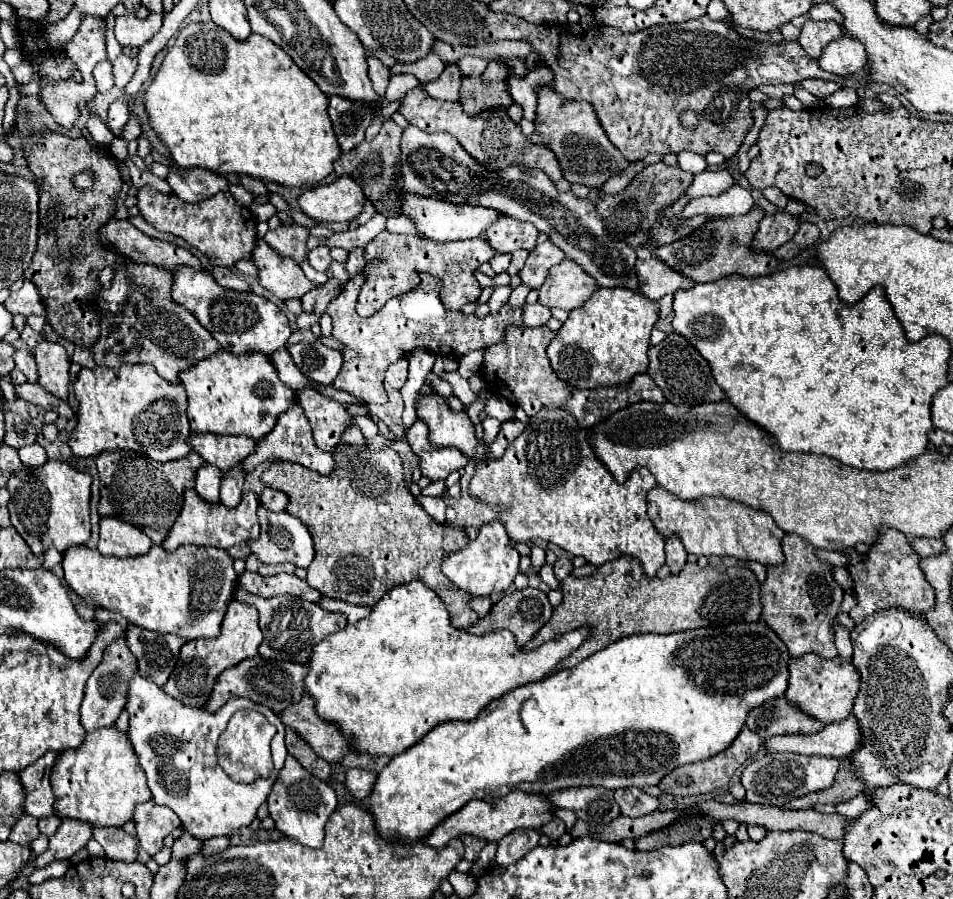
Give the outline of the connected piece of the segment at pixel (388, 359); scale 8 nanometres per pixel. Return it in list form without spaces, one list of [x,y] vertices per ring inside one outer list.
[[[366,272],[356,274],[346,284],[344,292],[330,302],[326,312],[330,314],[334,324],[334,340],[344,344],[342,350],[344,366],[336,376],[334,384],[344,392],[352,392],[356,400],[364,400],[366,404],[384,404],[388,400],[382,388],[384,372],[392,362],[408,358],[414,348],[424,346],[432,354],[460,358],[470,350],[486,348],[492,346],[494,342],[500,342],[506,326],[510,324],[522,326],[522,308],[512,308],[510,304],[504,304],[496,314],[488,314],[484,318],[478,318],[474,314],[448,312],[440,300],[440,288],[442,288],[440,280],[428,276],[426,272],[420,274],[418,288],[414,288],[404,296],[392,298],[376,314],[360,318],[360,314],[356,312],[356,298],[360,294],[360,288],[364,286],[364,280]]]

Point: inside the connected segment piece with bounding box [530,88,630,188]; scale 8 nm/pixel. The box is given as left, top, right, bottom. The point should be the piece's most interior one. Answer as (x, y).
(571, 129)

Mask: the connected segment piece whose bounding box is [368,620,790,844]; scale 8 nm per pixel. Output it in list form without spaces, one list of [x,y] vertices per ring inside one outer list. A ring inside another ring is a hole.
[[[760,620],[756,624],[742,622],[742,624],[730,624],[724,628],[698,628],[698,630],[686,630],[680,634],[664,634],[664,636],[662,634],[626,636],[618,642],[612,642],[604,650],[592,654],[590,658],[582,660],[576,668],[560,670],[560,672],[544,678],[542,682],[536,682],[536,694],[534,694],[534,686],[530,686],[530,698],[526,698],[526,700],[524,700],[526,688],[518,688],[498,700],[492,700],[478,714],[478,718],[474,718],[470,722],[454,720],[454,722],[442,722],[442,724],[438,724],[438,728],[432,728],[424,738],[418,740],[418,744],[414,744],[412,748],[394,756],[390,760],[390,764],[378,774],[378,780],[370,794],[368,810],[374,814],[376,828],[384,838],[402,840],[402,842],[410,844],[410,842],[422,840],[440,820],[444,820],[452,812],[460,810],[472,798],[478,798],[478,800],[480,798],[482,800],[484,798],[504,798],[506,794],[510,794],[514,790],[522,790],[526,794],[540,794],[540,796],[548,798],[548,794],[552,796],[552,792],[558,792],[564,788],[574,788],[574,786],[604,786],[604,788],[616,790],[616,788],[624,788],[624,786],[644,788],[644,786],[660,784],[660,780],[674,768],[692,764],[692,762],[700,762],[700,760],[708,760],[714,754],[728,748],[732,744],[732,740],[738,736],[738,732],[742,730],[746,714],[752,708],[760,706],[768,698],[782,696],[788,686],[788,660],[790,660],[788,648],[764,620]]]

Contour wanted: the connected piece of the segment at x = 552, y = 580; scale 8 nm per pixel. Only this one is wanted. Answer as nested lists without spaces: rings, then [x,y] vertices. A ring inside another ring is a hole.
[[[544,564],[542,566],[542,570],[538,572],[538,576],[542,578],[542,582],[546,582],[551,589],[561,590],[561,584],[556,580],[556,576],[554,576],[554,572],[552,572],[552,566],[550,564]]]

